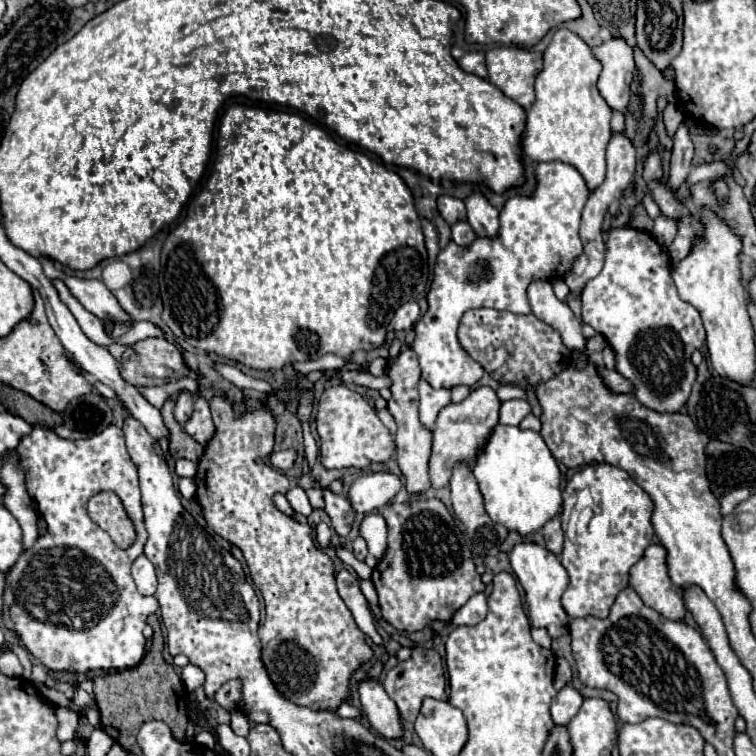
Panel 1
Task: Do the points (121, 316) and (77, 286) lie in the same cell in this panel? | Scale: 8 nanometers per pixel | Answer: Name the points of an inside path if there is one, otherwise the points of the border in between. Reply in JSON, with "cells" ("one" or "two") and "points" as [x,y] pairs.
{"cells":"one","points":[[95,288]]}

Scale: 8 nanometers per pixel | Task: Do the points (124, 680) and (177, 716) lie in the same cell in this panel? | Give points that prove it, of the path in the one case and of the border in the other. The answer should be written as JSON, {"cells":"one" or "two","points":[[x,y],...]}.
{"cells":"one","points":[[153,689]]}

